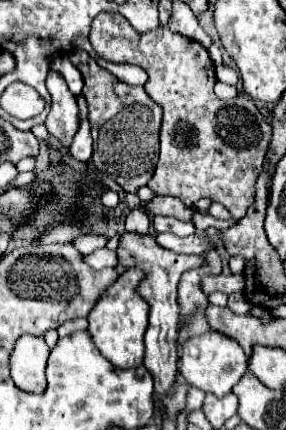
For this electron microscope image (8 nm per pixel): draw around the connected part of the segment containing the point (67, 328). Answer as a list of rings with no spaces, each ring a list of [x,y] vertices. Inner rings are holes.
[[[82,317],[82,319],[68,319],[66,323],[62,323],[62,327],[58,327],[58,333],[60,333],[60,337],[66,337],[66,335],[70,335],[74,331],[82,331],[86,327],[88,327],[88,319],[86,317]]]

